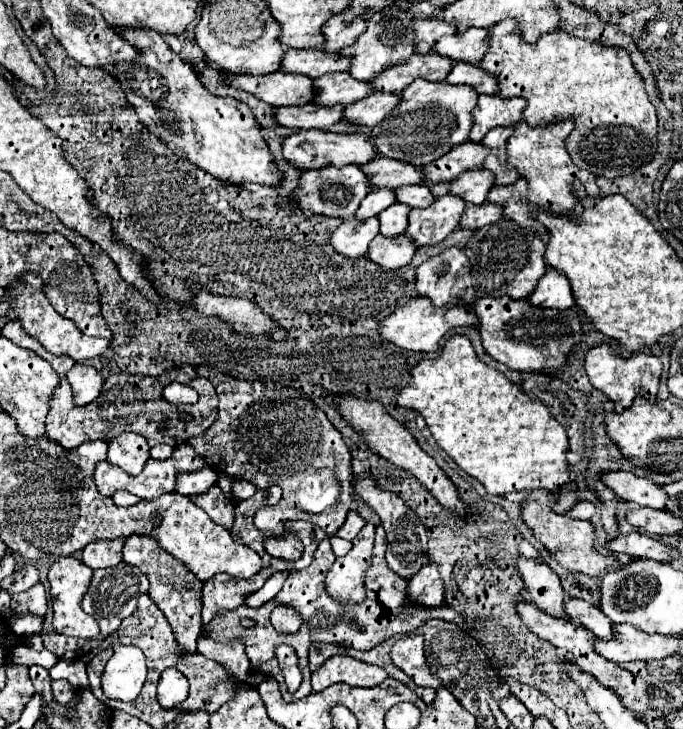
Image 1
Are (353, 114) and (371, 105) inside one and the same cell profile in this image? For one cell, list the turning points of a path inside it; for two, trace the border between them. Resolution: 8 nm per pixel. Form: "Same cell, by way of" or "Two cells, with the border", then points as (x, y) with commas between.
Same cell, by way of (363, 112)

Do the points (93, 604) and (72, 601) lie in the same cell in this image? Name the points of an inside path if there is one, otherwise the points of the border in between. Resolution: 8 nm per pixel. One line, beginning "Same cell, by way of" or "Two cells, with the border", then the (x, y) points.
Two cells, with the border (95, 571), (90, 587), (84, 596), (82, 608), (98, 622), (100, 633), (97, 638)

